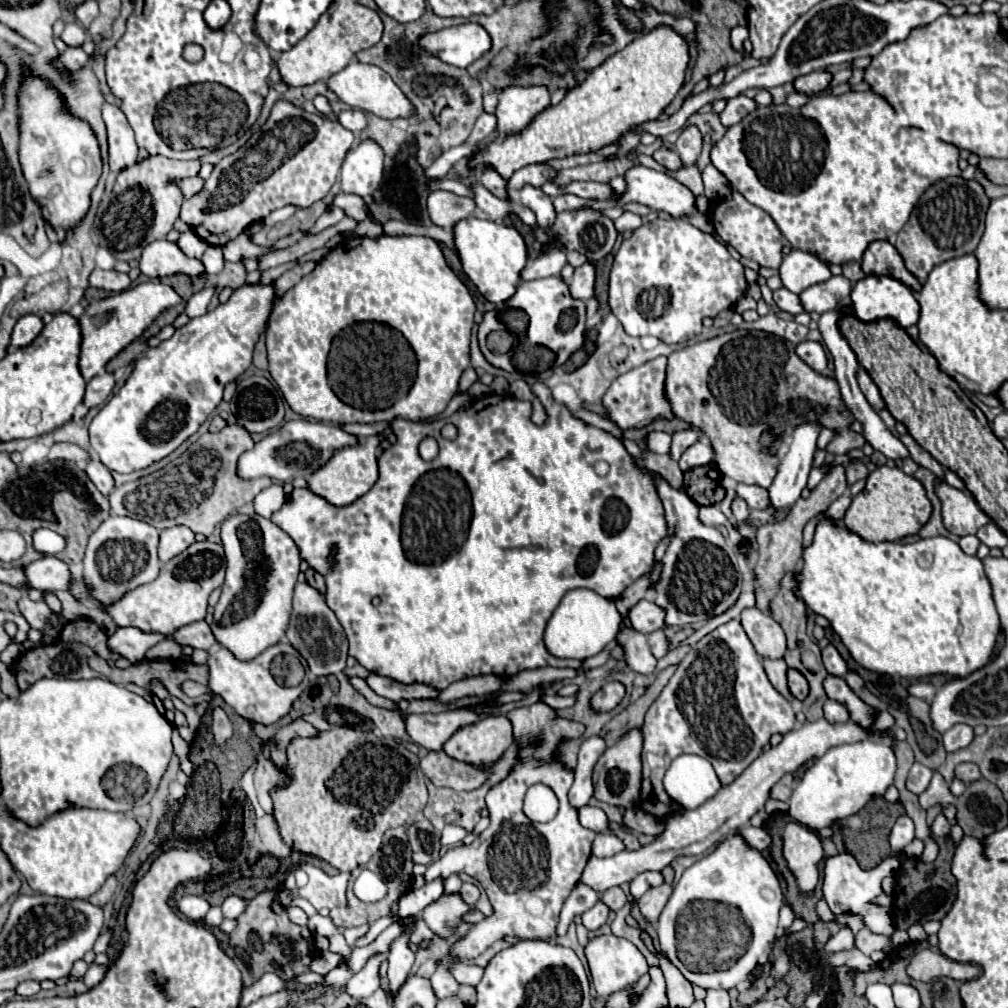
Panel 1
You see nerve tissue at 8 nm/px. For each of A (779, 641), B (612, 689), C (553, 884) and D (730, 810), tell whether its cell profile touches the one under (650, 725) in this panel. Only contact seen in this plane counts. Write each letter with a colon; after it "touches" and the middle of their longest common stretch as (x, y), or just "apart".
A: touches (749, 639)
B: apart
C: apart
D: touches (744, 769)

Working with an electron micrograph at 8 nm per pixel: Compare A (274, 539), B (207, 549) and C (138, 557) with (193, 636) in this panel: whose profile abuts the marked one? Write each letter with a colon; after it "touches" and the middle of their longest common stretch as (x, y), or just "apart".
A: touches (213, 634)
B: touches (186, 625)
C: apart

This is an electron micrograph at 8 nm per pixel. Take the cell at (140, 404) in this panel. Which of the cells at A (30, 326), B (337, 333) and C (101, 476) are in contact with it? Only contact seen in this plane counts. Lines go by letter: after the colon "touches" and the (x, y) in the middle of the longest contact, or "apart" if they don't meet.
A: apart
B: touches (269, 315)
C: touches (102, 463)

